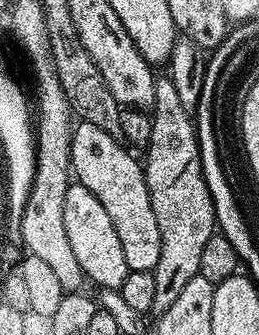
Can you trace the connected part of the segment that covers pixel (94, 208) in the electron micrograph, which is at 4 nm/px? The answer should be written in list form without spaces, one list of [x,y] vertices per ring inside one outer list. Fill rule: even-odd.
[[[76,182],[70,183],[67,198],[63,198],[63,226],[67,229],[71,250],[75,253],[75,259],[78,260],[86,281],[90,285],[97,284],[98,289],[121,289],[130,272],[127,266],[127,257],[123,255],[123,245],[119,243],[119,234],[115,234],[115,222],[111,222],[111,217],[108,216],[107,210],[103,210],[99,198],[95,198],[95,194],[91,194],[91,190],[87,190],[87,186]]]

